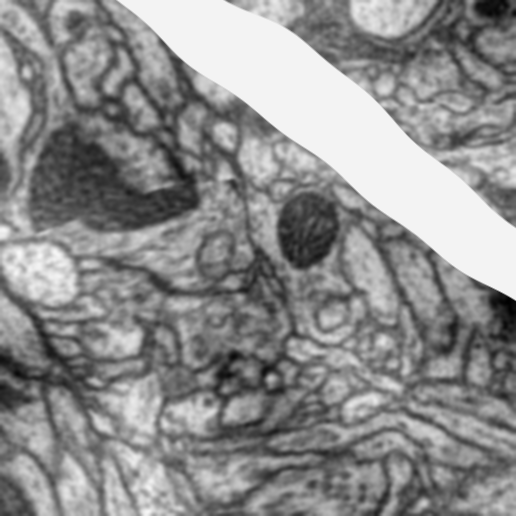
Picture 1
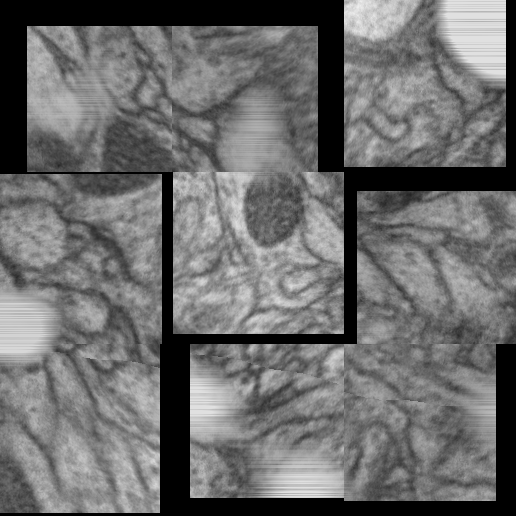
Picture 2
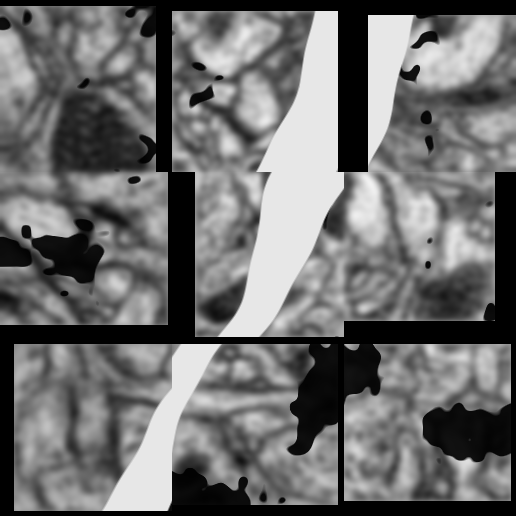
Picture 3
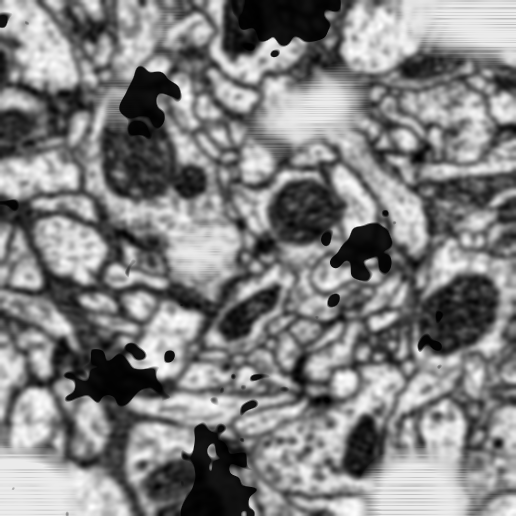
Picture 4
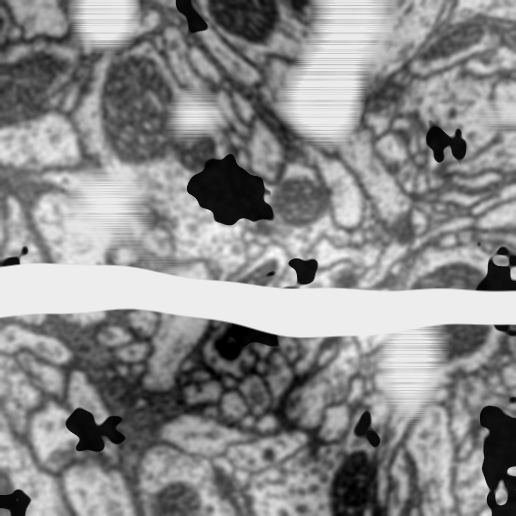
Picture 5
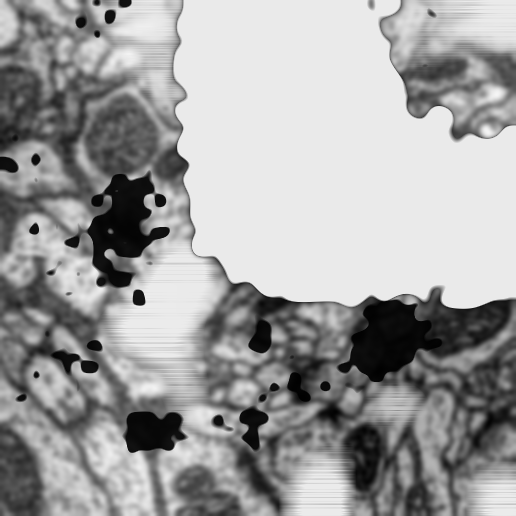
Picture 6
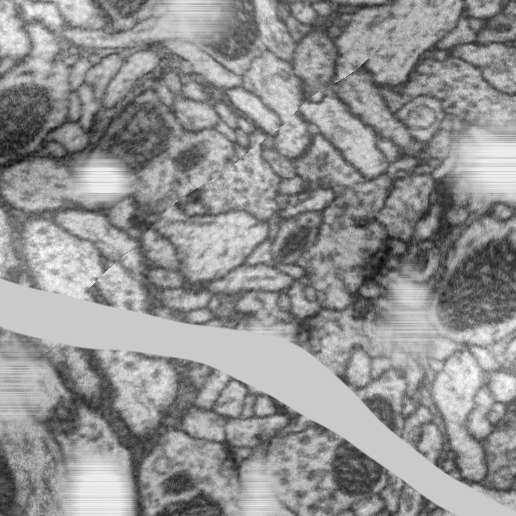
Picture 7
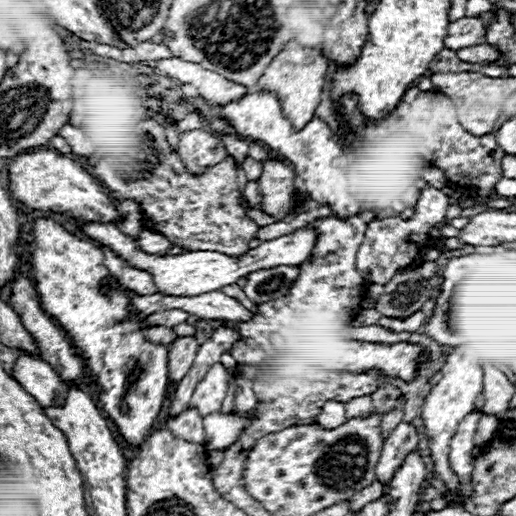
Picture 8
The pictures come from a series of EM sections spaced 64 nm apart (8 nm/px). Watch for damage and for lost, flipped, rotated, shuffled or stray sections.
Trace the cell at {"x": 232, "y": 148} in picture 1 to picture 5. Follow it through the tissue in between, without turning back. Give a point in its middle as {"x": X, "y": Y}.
{"x": 225, "y": 56}

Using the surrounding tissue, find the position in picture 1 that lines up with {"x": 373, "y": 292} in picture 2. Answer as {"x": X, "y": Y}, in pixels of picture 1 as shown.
{"x": 379, "y": 300}

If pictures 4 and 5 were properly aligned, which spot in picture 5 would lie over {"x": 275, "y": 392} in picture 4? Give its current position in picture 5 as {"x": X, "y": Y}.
{"x": 267, "y": 426}

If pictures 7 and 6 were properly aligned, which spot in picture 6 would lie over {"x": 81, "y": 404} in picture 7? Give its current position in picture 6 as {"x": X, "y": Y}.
{"x": 85, "y": 391}

